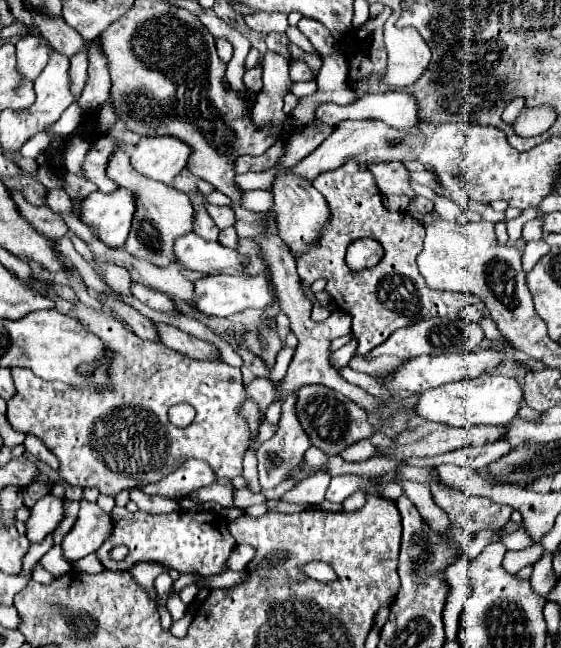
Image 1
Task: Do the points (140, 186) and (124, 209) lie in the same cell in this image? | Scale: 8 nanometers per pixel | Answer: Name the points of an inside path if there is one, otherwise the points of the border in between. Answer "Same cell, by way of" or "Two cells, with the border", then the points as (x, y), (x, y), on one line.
Two cells, with the border (119, 188), (132, 192), (135, 197), (134, 203), (136, 204), (136, 212), (134, 213), (130, 234), (122, 249)

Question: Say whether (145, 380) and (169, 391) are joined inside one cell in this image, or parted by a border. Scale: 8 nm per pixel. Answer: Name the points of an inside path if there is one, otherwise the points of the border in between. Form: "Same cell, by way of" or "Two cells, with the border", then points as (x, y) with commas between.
Same cell, by way of (155, 388)

